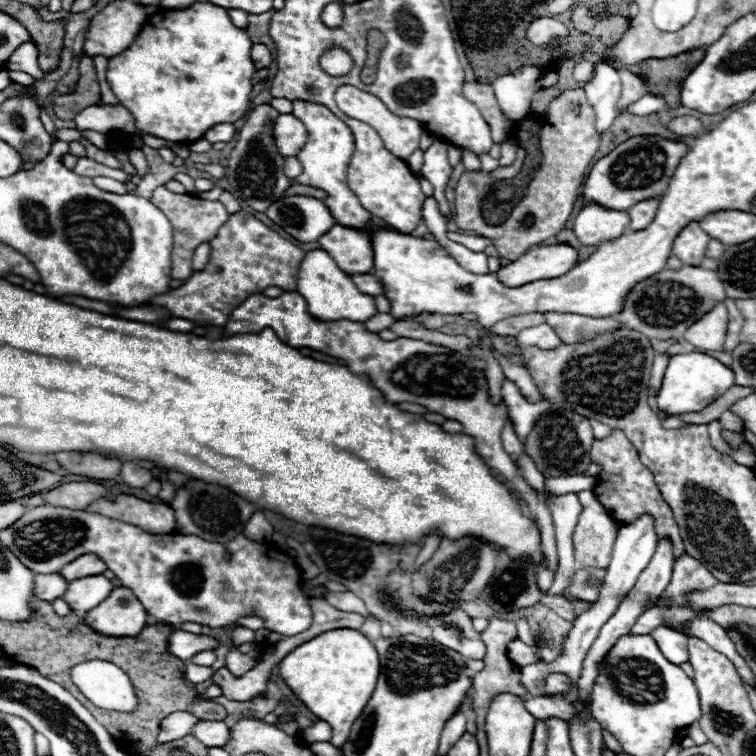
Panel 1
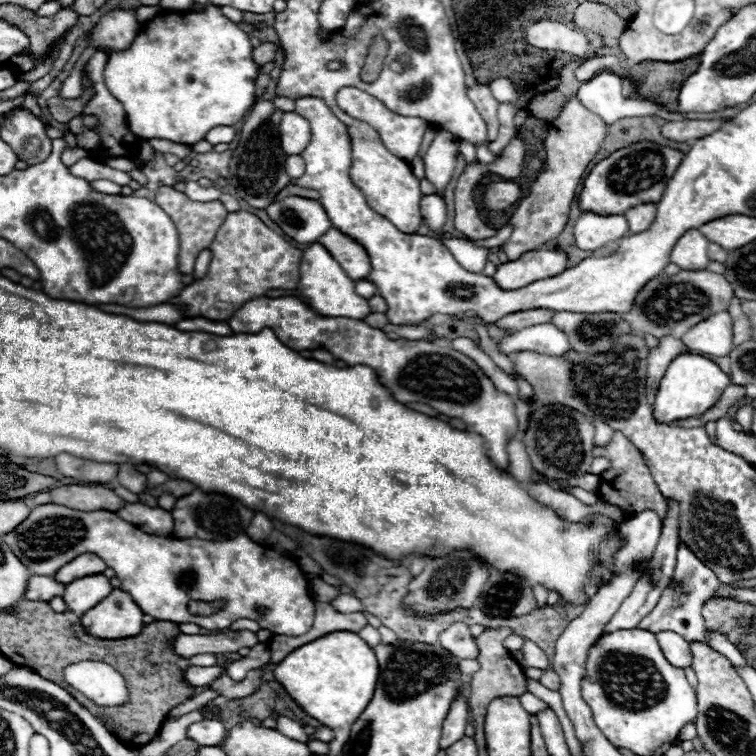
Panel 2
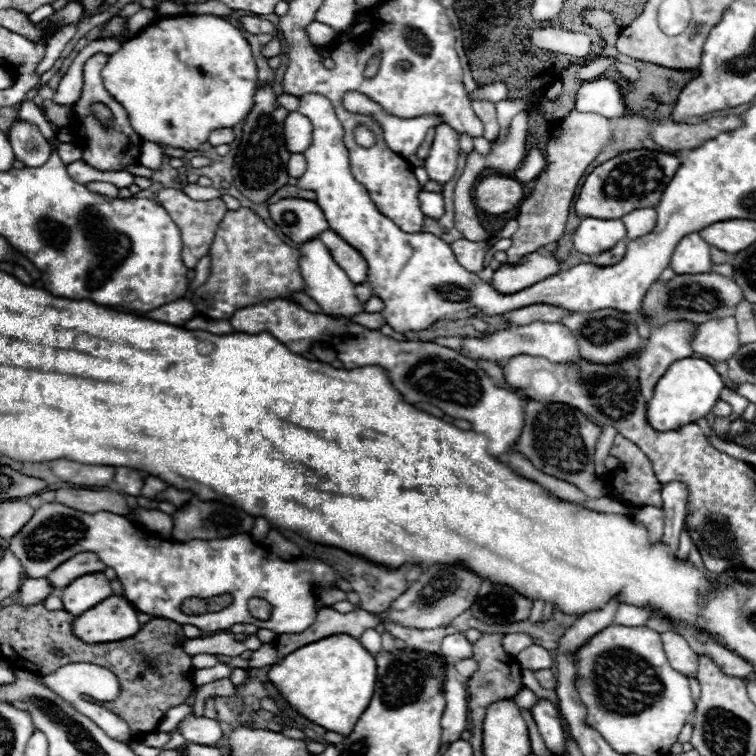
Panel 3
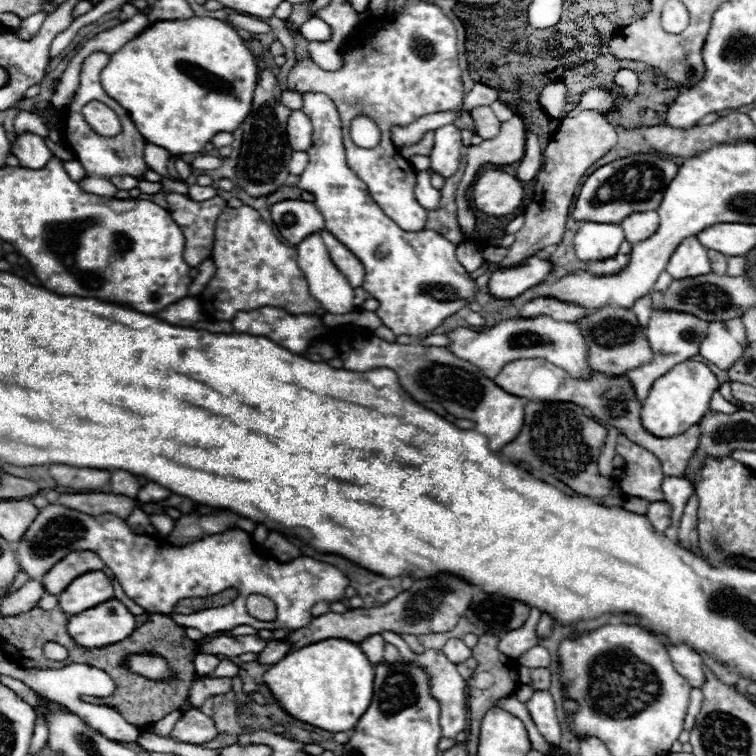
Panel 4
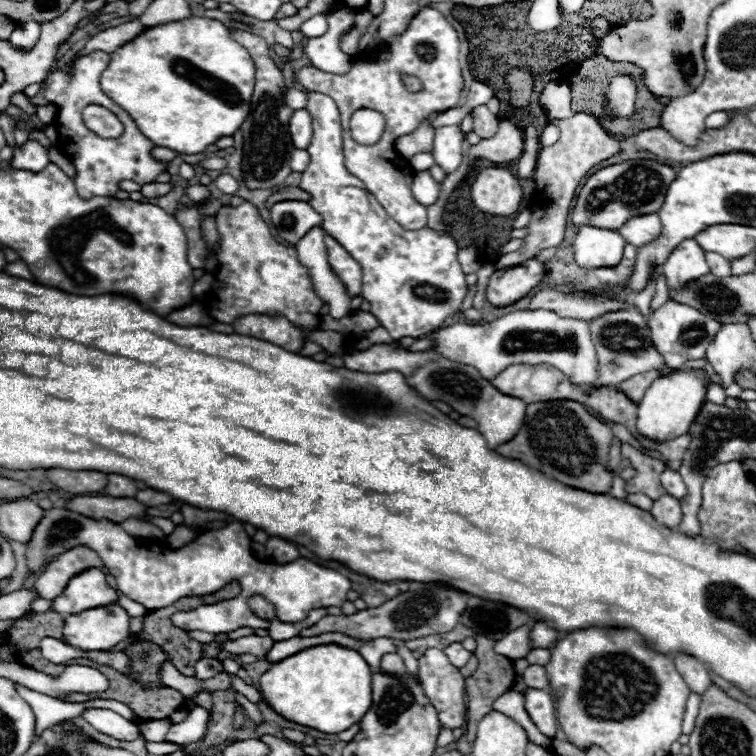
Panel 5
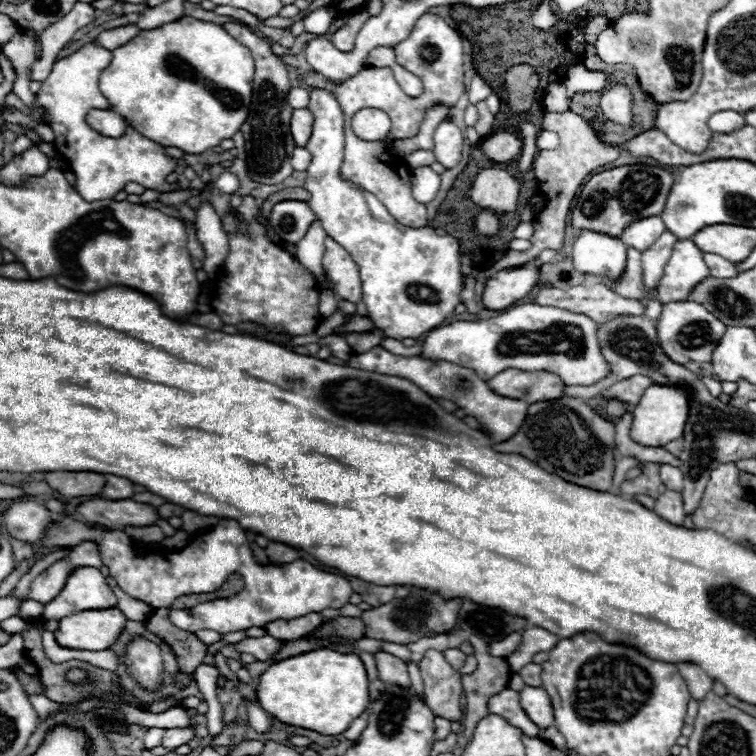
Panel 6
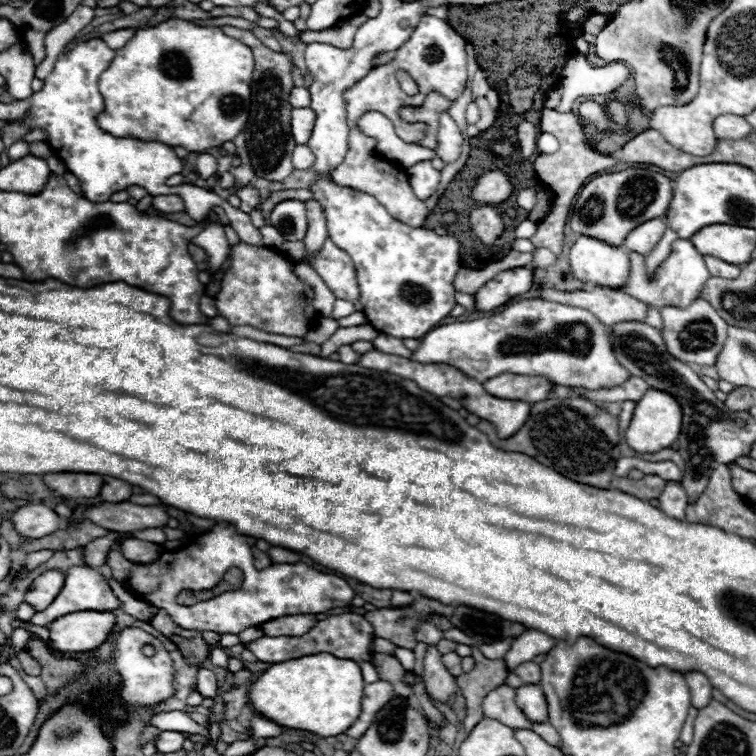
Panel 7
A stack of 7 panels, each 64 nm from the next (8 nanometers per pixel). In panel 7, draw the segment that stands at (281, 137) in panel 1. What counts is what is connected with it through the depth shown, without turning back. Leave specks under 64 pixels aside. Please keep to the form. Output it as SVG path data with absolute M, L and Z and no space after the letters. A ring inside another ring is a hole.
M294 108L292 110L292 136L296 144L306 144L310 132L314 128L316 114L310 108Z

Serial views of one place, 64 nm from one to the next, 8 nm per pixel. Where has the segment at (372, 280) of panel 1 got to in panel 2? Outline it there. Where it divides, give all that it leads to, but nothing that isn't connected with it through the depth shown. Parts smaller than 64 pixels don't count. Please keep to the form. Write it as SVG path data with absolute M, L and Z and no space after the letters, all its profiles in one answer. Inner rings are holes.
M364 278L364 280L356 280L356 292L358 292L360 296L372 298L372 296L376 294L376 286L374 286L368 278Z

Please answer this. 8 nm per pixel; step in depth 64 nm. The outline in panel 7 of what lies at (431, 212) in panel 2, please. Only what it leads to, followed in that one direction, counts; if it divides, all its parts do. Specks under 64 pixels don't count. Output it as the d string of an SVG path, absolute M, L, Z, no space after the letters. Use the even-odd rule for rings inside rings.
M430 162L414 164L412 168L408 168L408 176L410 176L412 190L416 192L416 198L420 198L420 200L430 198L440 184L440 172L436 168L432 168Z

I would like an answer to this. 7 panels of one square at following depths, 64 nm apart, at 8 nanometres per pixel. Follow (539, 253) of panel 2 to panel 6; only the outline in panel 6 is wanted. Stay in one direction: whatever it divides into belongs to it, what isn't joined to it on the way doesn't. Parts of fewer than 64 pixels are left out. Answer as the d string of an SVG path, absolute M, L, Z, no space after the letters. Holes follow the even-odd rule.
M534 262L512 270L496 272L484 288L482 304L490 310L504 310L516 300L524 298L540 280L540 268Z

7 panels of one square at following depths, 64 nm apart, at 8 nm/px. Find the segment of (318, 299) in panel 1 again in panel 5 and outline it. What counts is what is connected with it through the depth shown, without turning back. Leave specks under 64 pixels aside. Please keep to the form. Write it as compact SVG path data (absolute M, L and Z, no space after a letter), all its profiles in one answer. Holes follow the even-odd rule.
M312 228L308 236L304 236L296 246L298 260L304 268L308 268L312 288L316 296L330 308L330 316L342 318L350 312L352 296L348 294L344 282L332 272L328 264L328 252L324 246L324 230Z

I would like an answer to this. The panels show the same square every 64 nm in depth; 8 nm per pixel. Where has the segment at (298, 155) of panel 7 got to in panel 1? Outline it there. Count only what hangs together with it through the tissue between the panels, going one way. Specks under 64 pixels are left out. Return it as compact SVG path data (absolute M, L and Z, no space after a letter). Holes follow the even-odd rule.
M290 156L284 160L284 174L288 178L298 178L302 174L302 164L296 160L296 156Z

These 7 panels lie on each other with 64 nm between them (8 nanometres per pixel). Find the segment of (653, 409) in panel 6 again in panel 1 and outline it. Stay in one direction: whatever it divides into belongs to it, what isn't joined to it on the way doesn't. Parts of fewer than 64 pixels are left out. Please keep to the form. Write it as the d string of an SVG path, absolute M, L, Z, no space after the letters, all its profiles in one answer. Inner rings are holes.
M702 352L674 354L668 360L666 376L658 392L658 408L668 410L668 414L698 412L706 408L712 400L722 396L730 386L734 386L734 372L728 366L724 366L720 360Z

